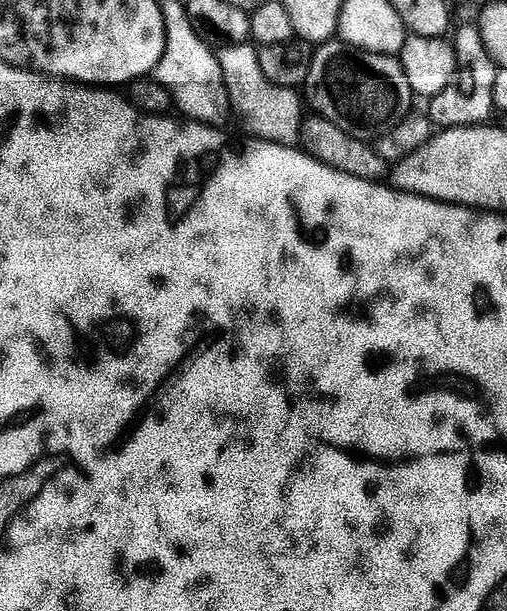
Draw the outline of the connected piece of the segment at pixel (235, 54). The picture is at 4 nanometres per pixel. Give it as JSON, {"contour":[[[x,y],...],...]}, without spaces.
{"contour":[[[252,43],[220,49],[217,61],[223,70],[233,115],[238,121],[241,119],[242,126],[253,135],[250,137],[272,144],[297,146],[302,143],[307,121],[306,105],[294,89],[267,82],[267,74],[263,74],[263,66],[259,66],[259,51]]]}

